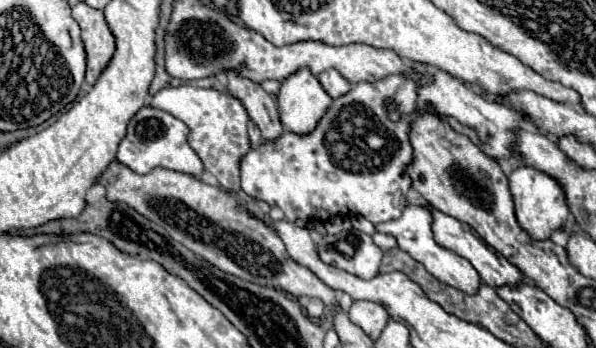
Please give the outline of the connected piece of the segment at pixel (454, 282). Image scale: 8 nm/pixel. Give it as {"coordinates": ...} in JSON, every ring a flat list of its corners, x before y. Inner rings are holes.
{"coordinates":[[409,205,409,207,403,209,403,215,401,215,399,219,391,221,389,225,383,225,383,223,377,225,377,231,381,231,381,233,391,233,391,235,397,239,399,247,401,247,403,251,407,251,413,259,417,259,419,263,423,263,425,269,427,269,429,273,433,273,439,281,443,281,443,283,447,283,447,285,451,285,451,287,455,287,455,289,459,289,459,291,463,291,463,293,467,293,467,295,475,295,477,289,481,287,481,277,479,277,479,273,475,271,475,267,473,267,467,259,463,259,463,257,455,255,453,251,443,249,441,245,435,243,433,231,431,231,431,219,433,219,433,217,431,217,431,213,429,213,427,207]]}

